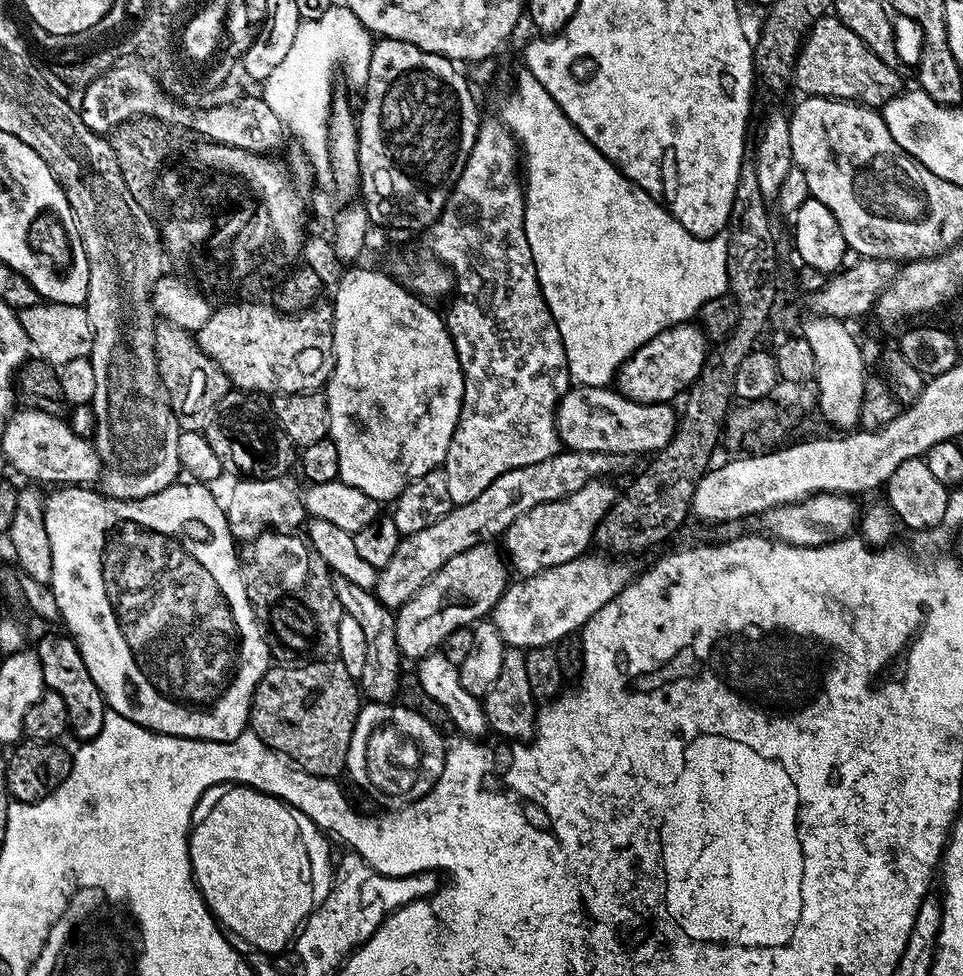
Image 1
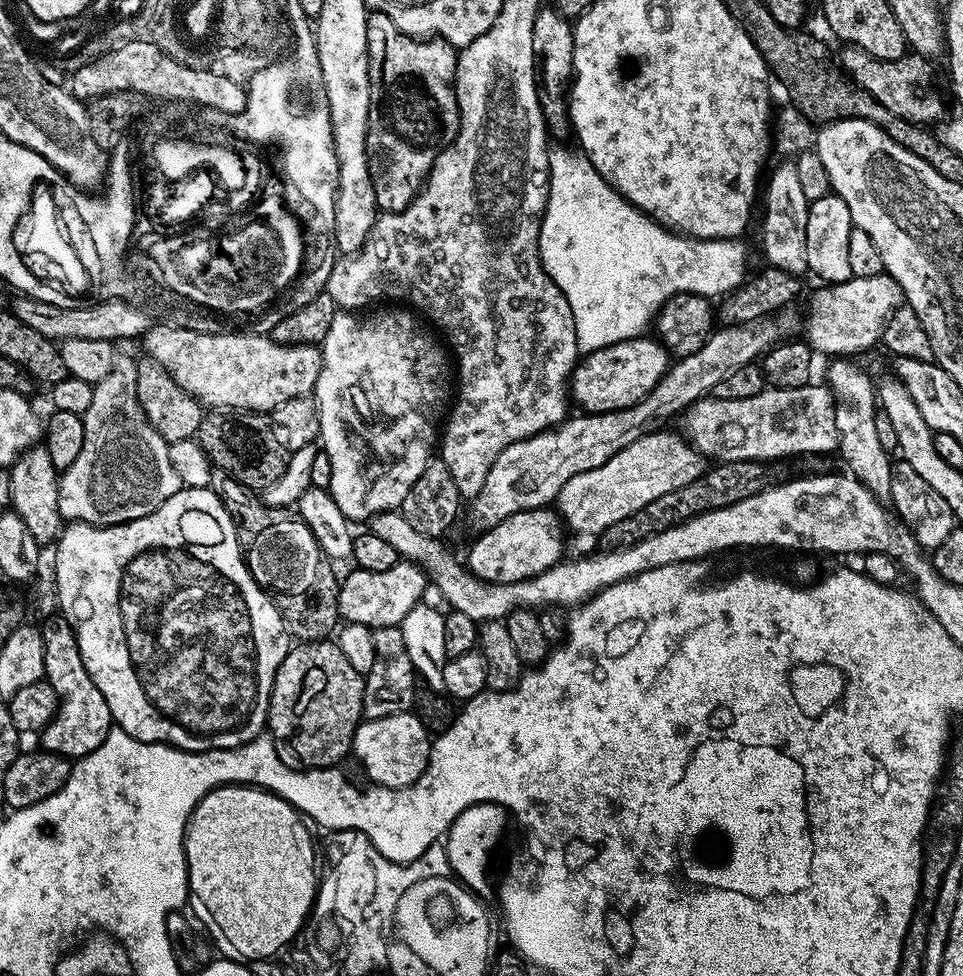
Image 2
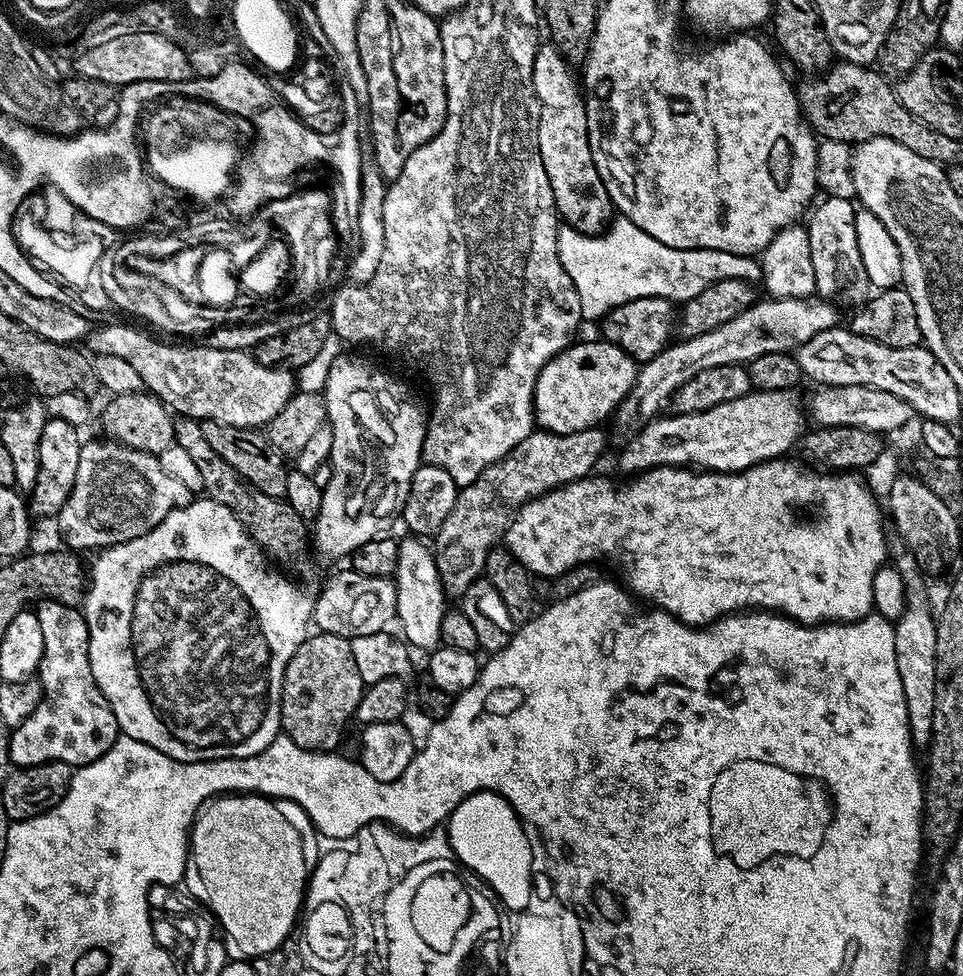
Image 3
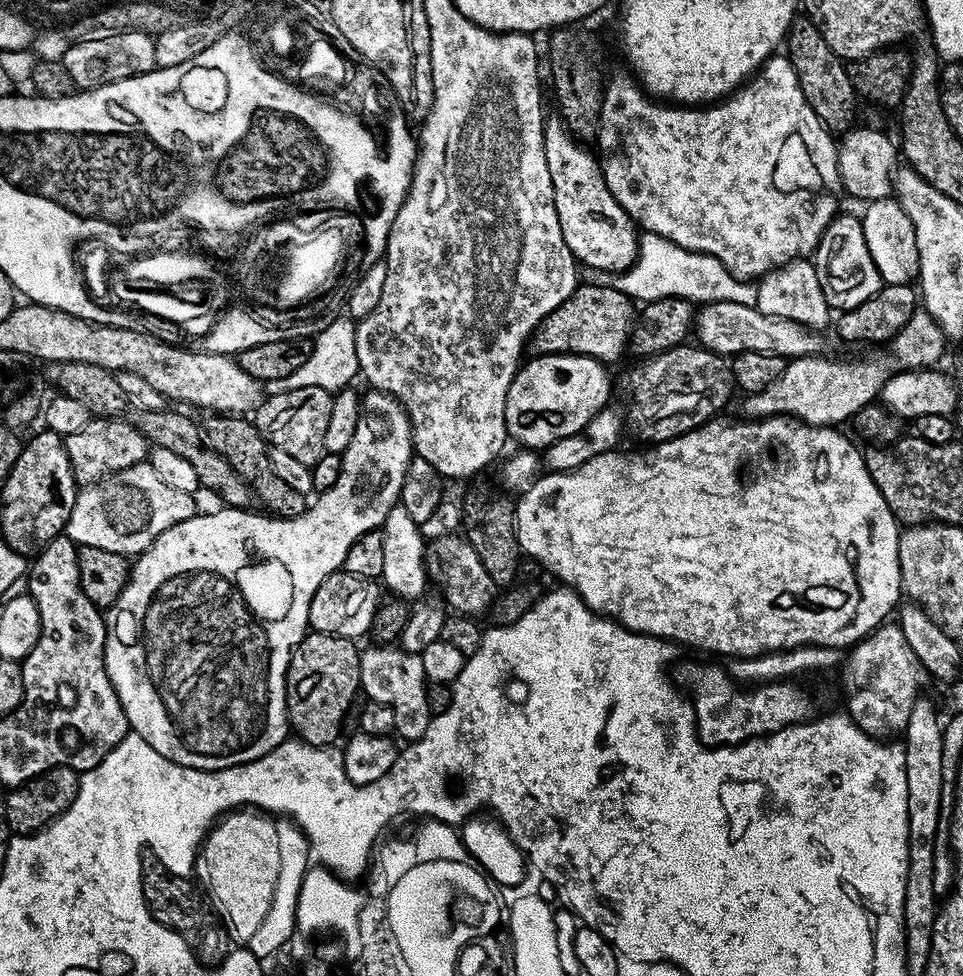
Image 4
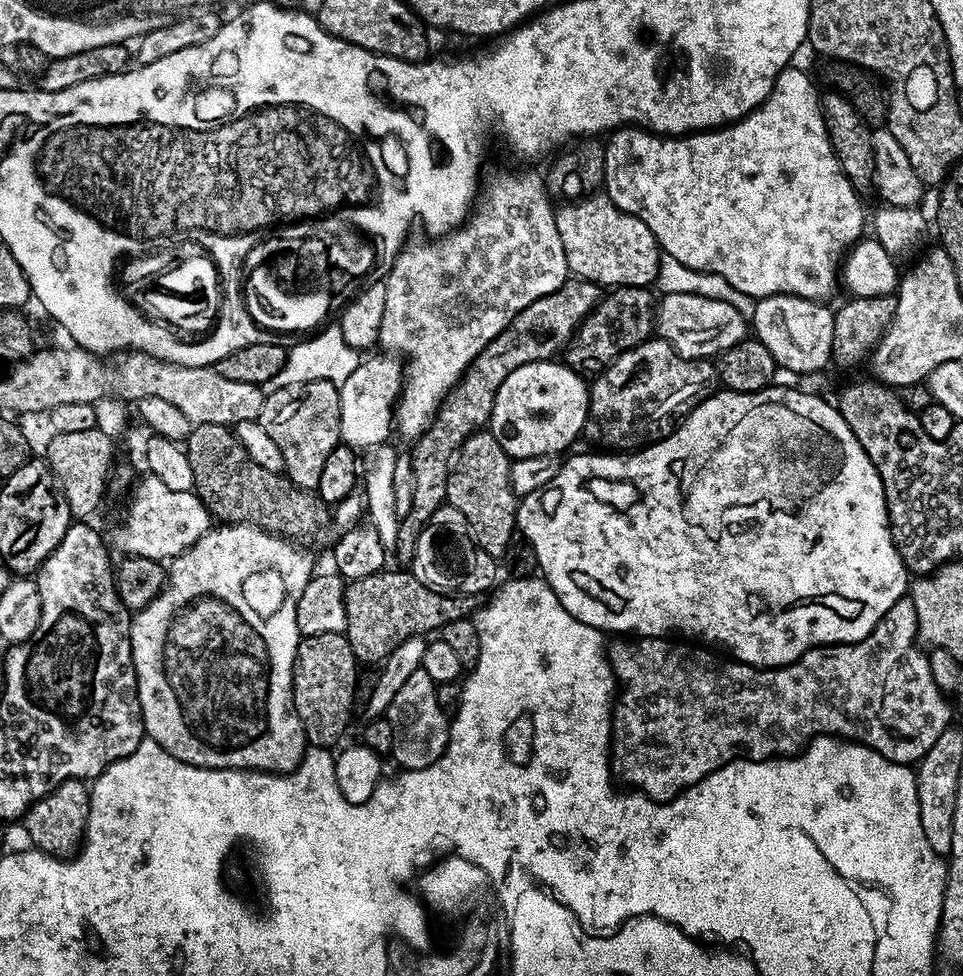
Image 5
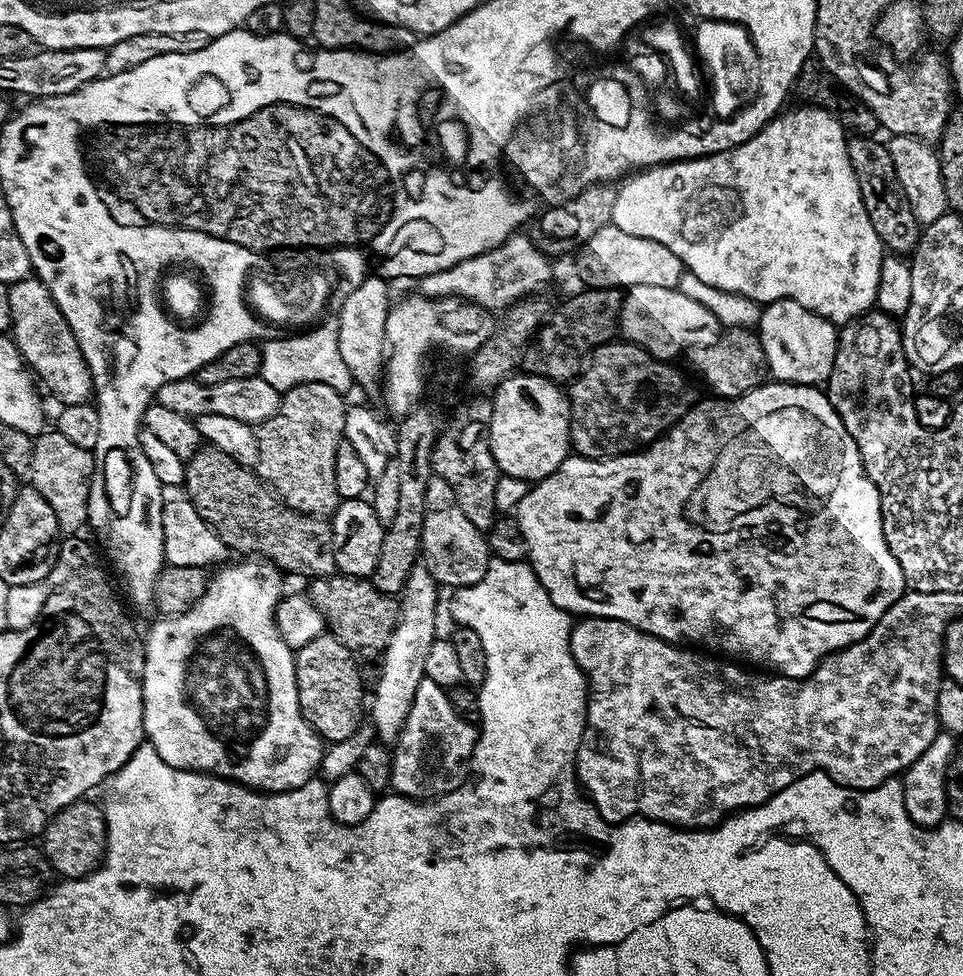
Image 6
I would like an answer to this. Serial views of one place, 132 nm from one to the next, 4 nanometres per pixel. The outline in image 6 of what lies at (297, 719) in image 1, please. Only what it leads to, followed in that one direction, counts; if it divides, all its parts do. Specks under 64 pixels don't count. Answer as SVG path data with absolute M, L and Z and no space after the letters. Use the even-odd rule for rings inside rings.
M331 634L314 638L314 642L295 649L294 655L298 702L308 725L324 742L342 742L342 738L350 738L366 716L364 680L356 665L357 657Z

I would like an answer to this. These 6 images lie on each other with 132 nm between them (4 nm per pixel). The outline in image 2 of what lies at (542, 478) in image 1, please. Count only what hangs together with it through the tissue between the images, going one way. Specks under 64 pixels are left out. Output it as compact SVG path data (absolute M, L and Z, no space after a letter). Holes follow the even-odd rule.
M400 560L390 570L377 572L356 568L340 580L340 615L347 623L361 624L364 628L395 628L425 599L424 584L426 588L424 570L410 560Z

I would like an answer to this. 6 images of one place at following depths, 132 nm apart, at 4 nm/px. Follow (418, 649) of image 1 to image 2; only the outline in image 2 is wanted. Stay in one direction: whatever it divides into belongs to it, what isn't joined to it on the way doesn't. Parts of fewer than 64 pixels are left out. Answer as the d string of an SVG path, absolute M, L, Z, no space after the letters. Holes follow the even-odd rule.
M547 507L530 508L481 531L468 552L468 571L490 584L517 584L561 563L560 551L564 548L560 541L562 524L555 511L548 511L552 510Z

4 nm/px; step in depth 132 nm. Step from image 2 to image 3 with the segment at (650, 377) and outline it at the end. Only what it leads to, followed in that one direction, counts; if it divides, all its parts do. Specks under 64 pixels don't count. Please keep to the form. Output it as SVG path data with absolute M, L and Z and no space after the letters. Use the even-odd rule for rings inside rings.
M603 338L569 344L538 374L532 395L535 427L554 434L574 434L597 427L613 415L634 387L637 371L638 365L630 354Z

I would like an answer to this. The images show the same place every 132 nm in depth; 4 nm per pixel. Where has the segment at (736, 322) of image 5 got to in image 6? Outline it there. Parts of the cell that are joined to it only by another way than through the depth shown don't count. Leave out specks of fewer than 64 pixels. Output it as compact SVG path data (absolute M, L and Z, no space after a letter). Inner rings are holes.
M634 286L624 292L618 332L627 343L637 344L651 356L672 362L679 352L687 353L718 342L722 325L711 310L702 306L702 302L694 302L694 298L682 294L679 288Z

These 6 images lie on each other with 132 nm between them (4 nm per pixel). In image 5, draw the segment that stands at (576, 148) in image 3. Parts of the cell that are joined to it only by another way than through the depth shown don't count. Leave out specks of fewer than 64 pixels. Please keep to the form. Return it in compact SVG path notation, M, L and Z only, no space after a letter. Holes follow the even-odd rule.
M589 194L561 204L555 209L556 225L573 277L601 286L630 288L642 288L655 281L662 249L646 222L623 212L607 194Z

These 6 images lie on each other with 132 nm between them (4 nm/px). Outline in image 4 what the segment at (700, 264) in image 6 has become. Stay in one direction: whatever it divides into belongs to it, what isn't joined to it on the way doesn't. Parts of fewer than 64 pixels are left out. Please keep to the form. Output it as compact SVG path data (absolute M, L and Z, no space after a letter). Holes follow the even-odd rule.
M773 54L739 91L707 106L673 106L671 103L661 102L649 96L628 74L612 76L609 80L607 77L604 84L598 145L604 151L602 167L610 194L614 194L622 210L626 210L629 218L635 220L644 232L658 234L691 252L704 252L707 256L718 258L726 266L726 270L730 270L730 274L739 280L755 281L767 276L773 268L781 268L792 260L808 258L815 253L816 243L822 238L826 226L830 226L830 222L838 214L839 208L836 207L840 204L840 196L842 197L840 171L836 161L838 144L832 139L833 133L824 127L818 114L814 114L810 102L806 102L806 94L802 94L798 74L794 74L794 66L784 54Z

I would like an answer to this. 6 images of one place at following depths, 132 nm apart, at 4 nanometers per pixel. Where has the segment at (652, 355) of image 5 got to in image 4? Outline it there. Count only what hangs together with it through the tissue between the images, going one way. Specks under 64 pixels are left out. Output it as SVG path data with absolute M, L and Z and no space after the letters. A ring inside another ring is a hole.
M685 342L680 345L679 348L671 348L670 350L666 350L662 354L658 354L657 356L647 357L643 361L644 364L641 368L636 368L632 373L628 376L628 406L626 405L626 428L630 433L633 432L634 435L637 436L640 440L648 440L649 445L655 446L661 444L662 442L666 442L667 440L672 440L676 436L681 436L682 434L686 434L687 432L693 432L695 428L700 427L701 424L707 424L709 420L713 419L717 414L723 413L720 412L724 407L728 404L728 399L731 398L732 392L734 393L734 389L736 388L736 380L732 377L732 366L731 363L725 357L722 357L717 354L717 352L712 352L708 348L701 348L699 346L693 346L691 348L691 343Z

